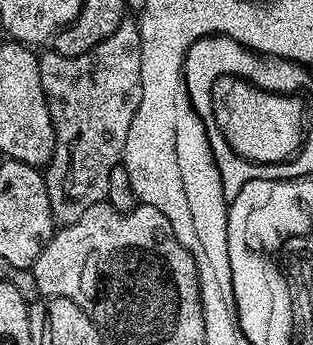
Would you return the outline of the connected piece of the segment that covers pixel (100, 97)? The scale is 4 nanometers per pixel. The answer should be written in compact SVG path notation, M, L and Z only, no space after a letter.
M124 20L117 28L117 32L113 32L113 36L105 36L105 40L101 40L101 44L97 44L93 48L89 48L89 52L85 52L81 56L61 56L54 52L45 52L39 54L39 71L41 72L41 88L47 97L47 107L51 113L53 120L53 128L55 129L55 147L53 148L53 156L51 161L45 167L45 177L47 180L47 191L49 192L49 204L51 211L59 226L71 226L77 220L81 220L81 215L88 208L93 208L93 204L98 202L106 202L107 193L109 192L109 172L113 172L113 168L120 165L123 161L123 149L125 148L125 136L129 136L129 124L133 124L133 112L137 112L137 104L141 104L141 68L143 67L143 43L141 42L141 32L139 31L138 21Z

